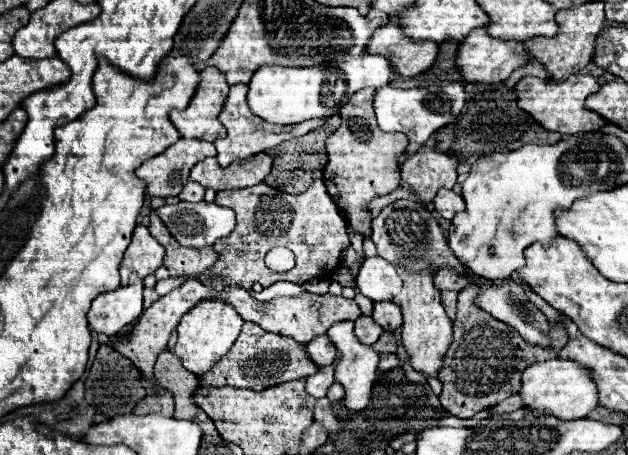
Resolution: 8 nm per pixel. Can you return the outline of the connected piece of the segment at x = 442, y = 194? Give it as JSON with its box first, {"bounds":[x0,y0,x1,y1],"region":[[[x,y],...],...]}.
{"bounds":[434,189,464,219],"region":[[[440,189],[434,197],[434,209],[440,213],[440,217],[444,219],[452,219],[456,213],[460,213],[464,209],[464,199],[448,189]]]}

